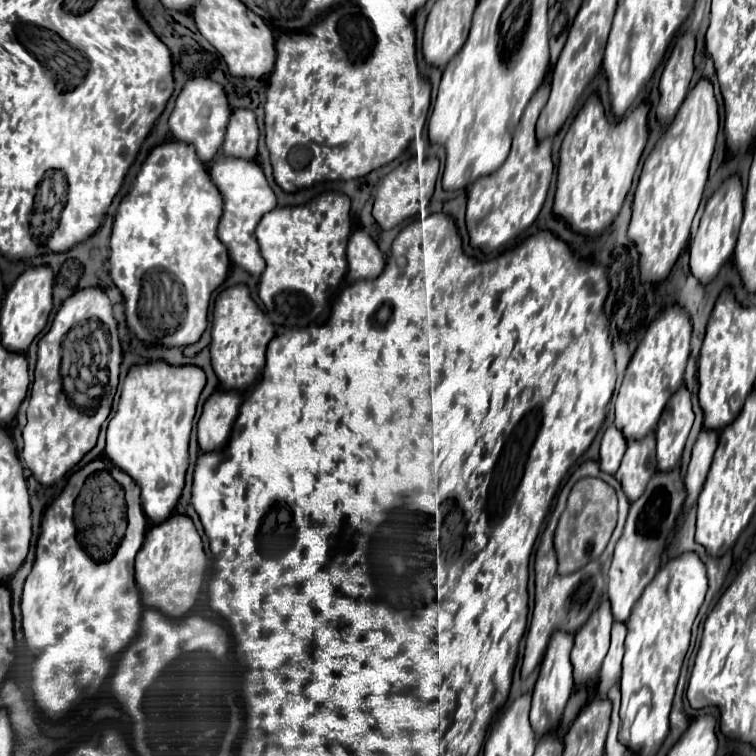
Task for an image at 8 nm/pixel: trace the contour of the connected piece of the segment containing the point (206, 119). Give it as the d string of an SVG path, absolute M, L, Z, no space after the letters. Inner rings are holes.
M195 77L195 79L189 79L181 89L175 101L175 109L169 117L169 129L177 141L193 145L197 151L197 157L207 163L215 157L215 153L223 145L223 135L225 135L229 115L231 115L231 107L227 103L223 87L213 79Z

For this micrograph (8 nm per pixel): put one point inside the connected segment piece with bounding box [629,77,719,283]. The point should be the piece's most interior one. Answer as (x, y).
(674, 175)

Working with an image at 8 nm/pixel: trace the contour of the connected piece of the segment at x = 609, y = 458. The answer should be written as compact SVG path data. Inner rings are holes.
M617 425L607 427L601 439L601 459L599 459L601 469L613 475L619 469L625 449L627 449L627 439L623 439L623 433L619 431L619 427Z

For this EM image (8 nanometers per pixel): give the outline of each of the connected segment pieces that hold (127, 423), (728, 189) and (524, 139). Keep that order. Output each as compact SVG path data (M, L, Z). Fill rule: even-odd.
M161 361L131 365L123 381L117 411L107 425L105 455L115 467L123 469L139 483L141 505L151 523L165 521L181 497L189 457L189 435L203 387L205 373L201 367L171 367Z
M737 175L727 177L721 187L709 197L707 205L705 205L705 213L701 217L697 235L691 241L689 253L691 253L691 273L701 281L701 283L709 283L717 271L721 269L721 265L733 255L733 247L735 247L735 239L739 233L739 223L743 217L743 195L741 195L741 181Z
M549 79L543 81L539 91L527 103L525 113L517 125L511 153L505 159L503 167L495 171L495 175L483 175L467 189L467 231L471 237L471 245L483 249L485 253L495 251L497 247L505 245L509 239L525 231L539 215L547 189L553 175L553 161L551 161L551 139L537 141L535 137L535 123L541 109L547 103L549 95Z

